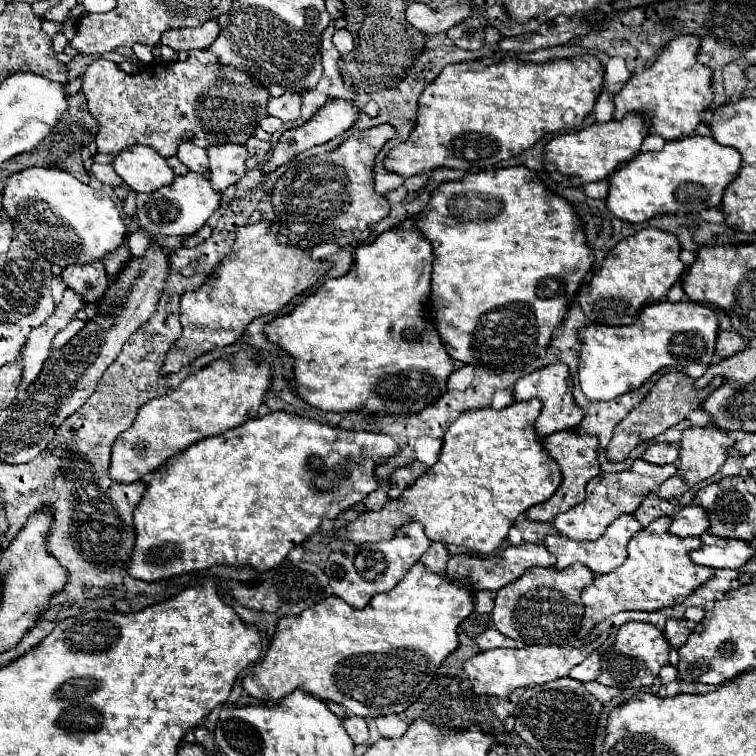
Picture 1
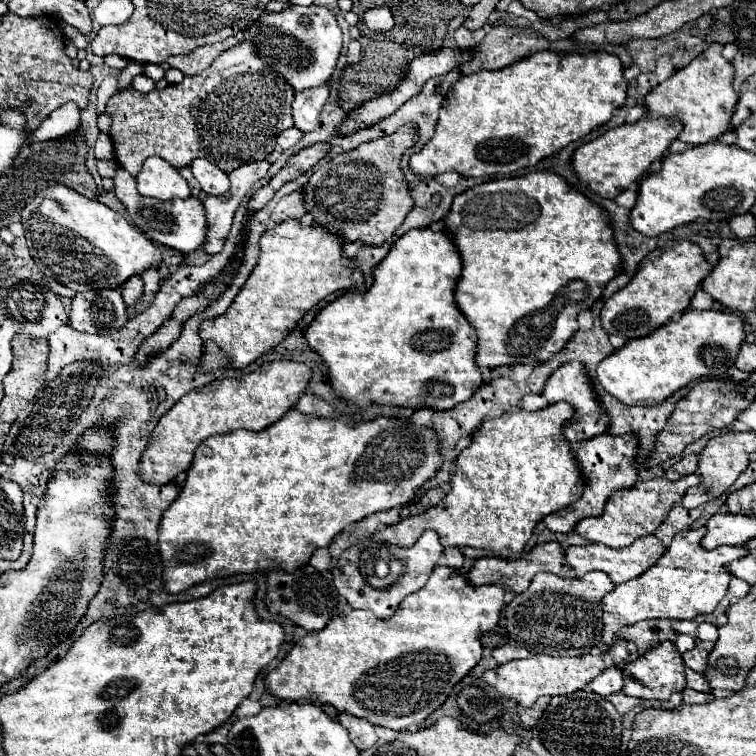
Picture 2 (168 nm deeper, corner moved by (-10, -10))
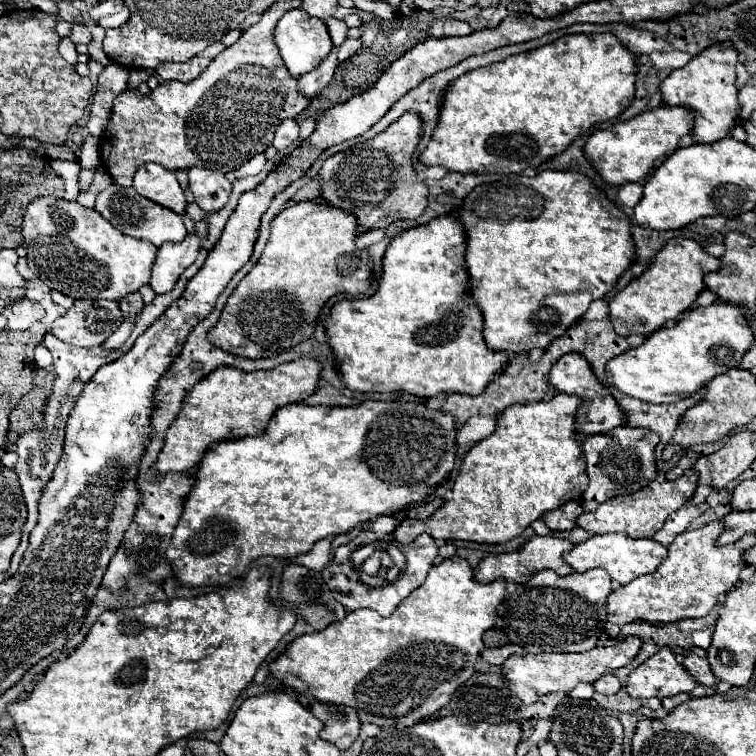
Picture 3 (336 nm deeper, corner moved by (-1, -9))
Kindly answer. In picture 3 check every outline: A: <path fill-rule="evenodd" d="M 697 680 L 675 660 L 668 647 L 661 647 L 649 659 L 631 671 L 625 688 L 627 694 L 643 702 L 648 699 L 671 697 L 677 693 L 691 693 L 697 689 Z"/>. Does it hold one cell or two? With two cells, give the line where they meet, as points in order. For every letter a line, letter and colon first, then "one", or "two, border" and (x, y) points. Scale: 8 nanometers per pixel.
A: one

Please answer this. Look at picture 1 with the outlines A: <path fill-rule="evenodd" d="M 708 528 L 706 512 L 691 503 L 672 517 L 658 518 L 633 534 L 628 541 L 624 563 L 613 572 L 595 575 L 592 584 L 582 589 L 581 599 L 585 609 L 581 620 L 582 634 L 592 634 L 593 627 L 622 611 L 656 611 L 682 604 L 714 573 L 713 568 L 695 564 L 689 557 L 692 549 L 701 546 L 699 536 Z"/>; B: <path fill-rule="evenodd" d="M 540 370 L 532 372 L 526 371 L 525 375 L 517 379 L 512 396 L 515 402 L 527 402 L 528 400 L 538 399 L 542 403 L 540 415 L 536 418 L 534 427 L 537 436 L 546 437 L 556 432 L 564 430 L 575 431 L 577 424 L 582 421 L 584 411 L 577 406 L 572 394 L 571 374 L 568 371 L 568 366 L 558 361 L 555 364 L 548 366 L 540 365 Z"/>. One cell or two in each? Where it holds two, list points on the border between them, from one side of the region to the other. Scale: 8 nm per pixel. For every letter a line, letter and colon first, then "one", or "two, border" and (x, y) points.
A: two, border (671, 517), (667, 527), (669, 533), (698, 537)
B: one

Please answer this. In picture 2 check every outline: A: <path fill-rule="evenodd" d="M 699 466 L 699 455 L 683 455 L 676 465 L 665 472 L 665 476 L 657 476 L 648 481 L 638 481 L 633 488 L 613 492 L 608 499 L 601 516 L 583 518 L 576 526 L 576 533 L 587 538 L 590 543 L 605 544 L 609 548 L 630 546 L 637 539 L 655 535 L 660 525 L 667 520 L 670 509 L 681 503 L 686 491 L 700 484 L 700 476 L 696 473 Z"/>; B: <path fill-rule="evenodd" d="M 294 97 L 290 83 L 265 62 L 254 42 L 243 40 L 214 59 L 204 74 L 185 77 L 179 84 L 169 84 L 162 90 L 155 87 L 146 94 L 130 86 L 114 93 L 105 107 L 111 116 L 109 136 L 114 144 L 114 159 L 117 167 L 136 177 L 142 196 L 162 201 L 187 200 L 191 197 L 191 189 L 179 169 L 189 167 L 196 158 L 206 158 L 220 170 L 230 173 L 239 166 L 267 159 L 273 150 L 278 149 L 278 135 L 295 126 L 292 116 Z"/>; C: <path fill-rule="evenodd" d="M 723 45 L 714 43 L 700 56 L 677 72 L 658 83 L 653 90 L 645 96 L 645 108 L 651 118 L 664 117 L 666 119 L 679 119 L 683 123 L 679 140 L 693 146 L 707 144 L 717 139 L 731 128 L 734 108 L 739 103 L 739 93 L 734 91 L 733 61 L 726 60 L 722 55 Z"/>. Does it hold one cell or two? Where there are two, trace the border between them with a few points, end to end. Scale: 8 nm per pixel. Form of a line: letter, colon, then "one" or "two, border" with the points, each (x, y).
A: two, border (694, 473), (686, 474), (674, 480), (664, 477)
B: two, border (178, 169), (162, 157), (152, 155), (142, 164), (137, 176)
C: one

